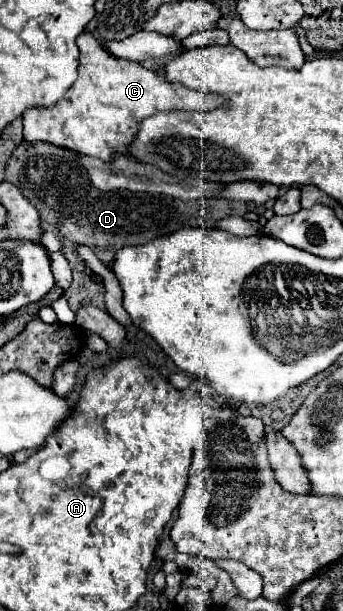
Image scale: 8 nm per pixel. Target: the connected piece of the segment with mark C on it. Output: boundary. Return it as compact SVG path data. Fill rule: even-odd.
M83 31L77 37L77 45L81 51L79 59L79 77L69 87L65 97L57 101L53 107L31 107L23 113L23 135L27 141L47 141L57 147L69 147L77 153L85 153L91 157L99 157L103 161L111 161L111 153L127 153L127 145L135 137L137 123L141 117L153 115L157 111L177 111L177 109L193 109L193 111L211 111L223 105L219 95L209 95L201 91L193 91L183 87L181 83L167 83L161 73L149 71L143 65L127 59L117 59L111 55L89 31Z

